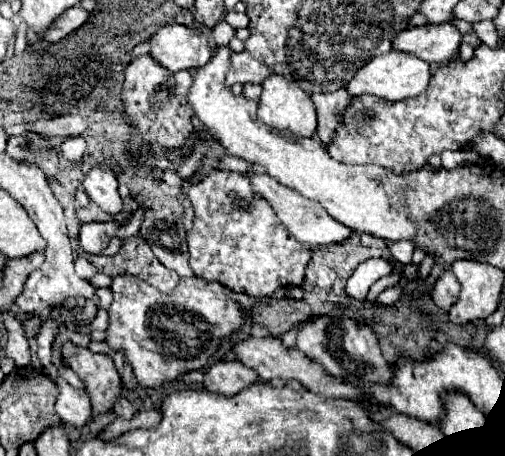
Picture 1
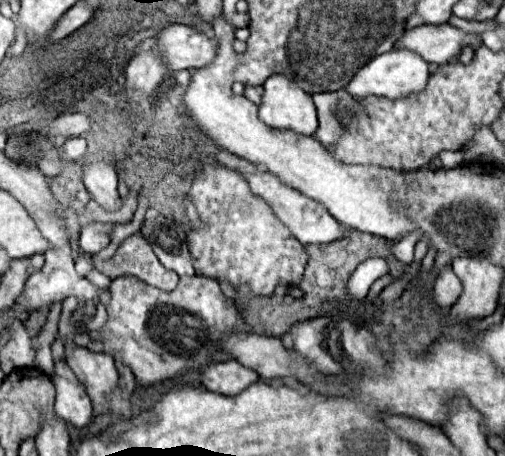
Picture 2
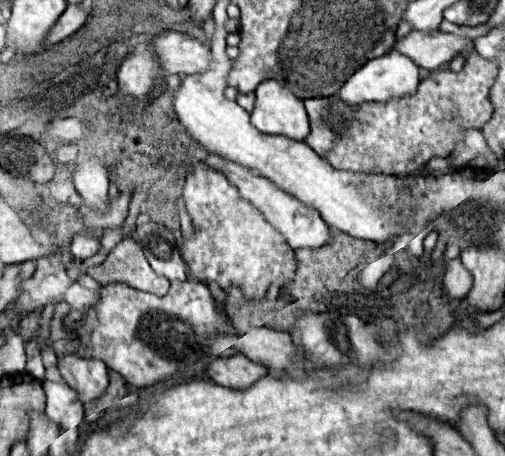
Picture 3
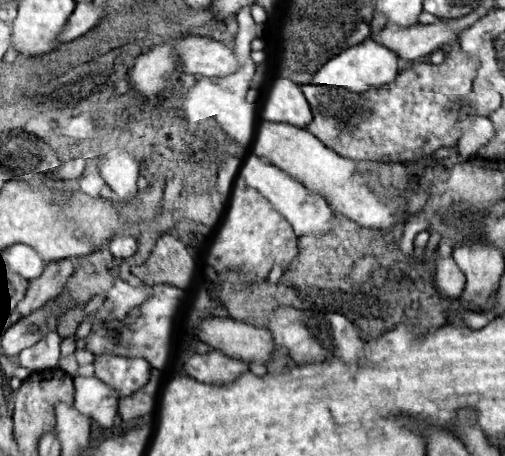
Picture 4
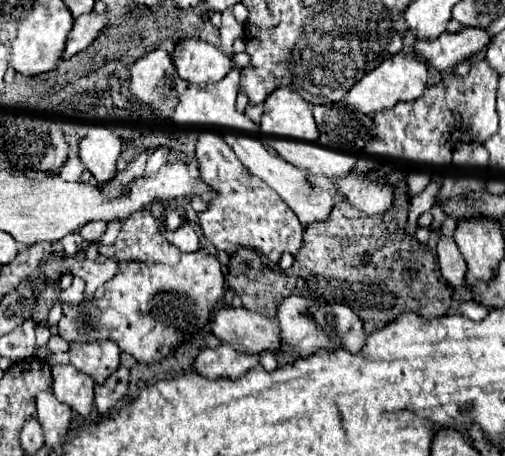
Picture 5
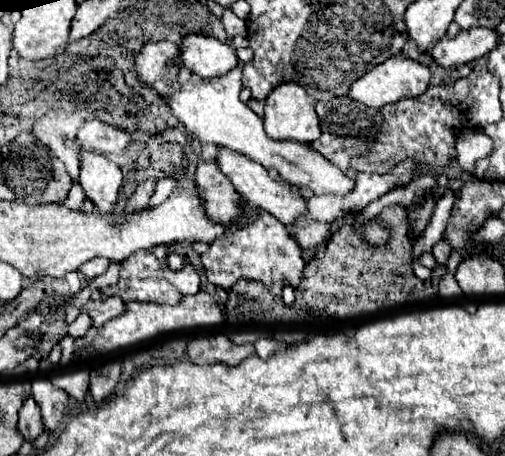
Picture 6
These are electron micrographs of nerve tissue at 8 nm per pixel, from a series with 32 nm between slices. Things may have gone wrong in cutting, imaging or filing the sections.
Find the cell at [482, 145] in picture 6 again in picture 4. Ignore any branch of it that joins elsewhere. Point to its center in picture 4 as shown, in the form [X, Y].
[478, 132]

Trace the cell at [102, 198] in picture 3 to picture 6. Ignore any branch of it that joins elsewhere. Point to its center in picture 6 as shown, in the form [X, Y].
[102, 182]

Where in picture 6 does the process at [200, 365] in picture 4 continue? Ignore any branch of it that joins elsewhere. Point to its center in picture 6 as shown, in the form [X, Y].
[213, 351]

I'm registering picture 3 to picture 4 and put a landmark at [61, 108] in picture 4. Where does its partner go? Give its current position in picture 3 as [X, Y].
[55, 110]

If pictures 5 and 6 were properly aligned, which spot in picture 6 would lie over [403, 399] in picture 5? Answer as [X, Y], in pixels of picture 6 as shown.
[399, 394]

